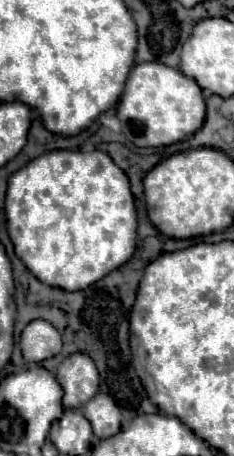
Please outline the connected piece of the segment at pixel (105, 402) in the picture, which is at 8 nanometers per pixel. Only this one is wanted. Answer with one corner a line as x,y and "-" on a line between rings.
98,392
84,408
82,408
86,420
92,424
94,428
94,436
102,438
110,438
114,434
120,432
120,408
116,406
116,402
104,394

